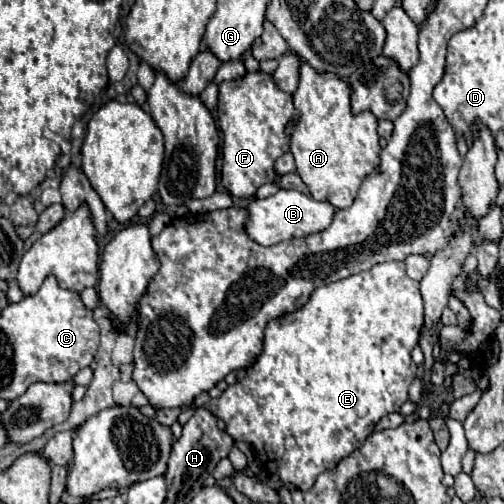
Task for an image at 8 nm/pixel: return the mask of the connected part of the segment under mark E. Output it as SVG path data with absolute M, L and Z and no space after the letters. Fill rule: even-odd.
M405 262L375 264L367 272L359 272L359 274L345 278L345 280L337 280L337 282L325 284L321 288L315 288L305 306L301 306L295 312L289 312L285 316L271 320L265 328L263 352L259 354L255 364L247 368L247 374L243 380L237 380L233 386L229 386L217 400L209 400L211 402L209 410L227 424L225 432L229 436L233 436L235 440L247 440L249 444L255 446L259 456L267 456L267 460L275 466L279 478L287 484L287 488L309 490L321 472L335 468L339 460L347 458L353 450L357 450L365 442L365 438L371 434L371 426L375 426L389 412L399 412L401 404L407 400L407 390L409 390L409 386L415 378L415 372L417 372L417 364L411 360L411 350L417 346L421 326L423 326L423 300L419 294L419 282L411 280L407 276Z

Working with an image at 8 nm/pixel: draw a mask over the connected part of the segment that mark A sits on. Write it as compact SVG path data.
M301 60L299 64L299 86L293 92L293 104L299 112L299 118L295 122L289 122L285 132L289 136L291 154L295 156L297 174L311 190L311 196L315 200L325 200L333 204L335 210L349 208L353 204L353 198L357 196L357 190L367 174L379 164L379 134L377 134L377 118L373 112L361 112L351 114L351 88L349 82L335 72L317 72L307 62Z

